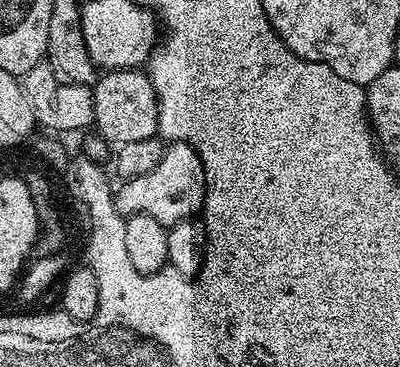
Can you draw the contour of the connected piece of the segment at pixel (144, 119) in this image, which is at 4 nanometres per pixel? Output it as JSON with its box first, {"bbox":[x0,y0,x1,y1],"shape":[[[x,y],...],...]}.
{"bbox":[93,69,159,145],"shape":[[[143,69],[107,71],[93,84],[95,96],[95,122],[98,134],[108,144],[118,145],[129,141],[156,138],[159,131],[159,98],[151,84],[150,74]]]}

